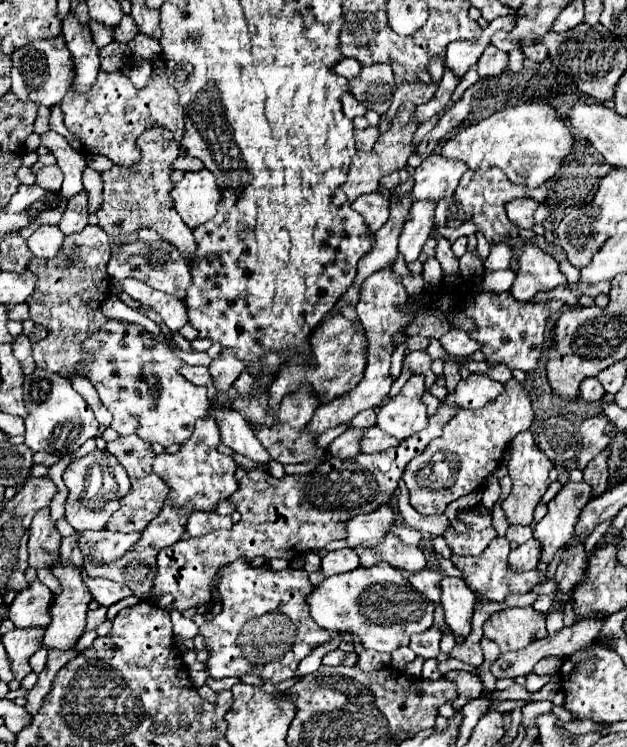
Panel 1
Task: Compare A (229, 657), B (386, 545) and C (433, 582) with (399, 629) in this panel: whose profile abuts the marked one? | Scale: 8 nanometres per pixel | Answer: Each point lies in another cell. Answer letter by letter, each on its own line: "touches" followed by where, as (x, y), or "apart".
A: touches (311, 616)
B: touches (387, 563)
C: touches (419, 591)

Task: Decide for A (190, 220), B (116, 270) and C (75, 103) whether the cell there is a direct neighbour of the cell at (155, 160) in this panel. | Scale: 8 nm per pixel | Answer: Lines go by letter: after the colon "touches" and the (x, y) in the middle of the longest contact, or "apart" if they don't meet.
A: touches (176, 211)
B: touches (176, 249)
C: touches (138, 147)

